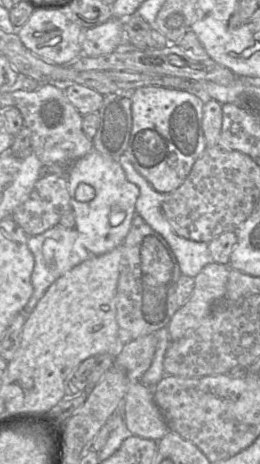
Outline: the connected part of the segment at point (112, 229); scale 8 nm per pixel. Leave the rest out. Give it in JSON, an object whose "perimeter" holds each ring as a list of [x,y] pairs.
{"perimeter":[[[93,149],[75,162],[67,181],[75,229],[85,248],[99,256],[122,245],[131,228],[140,190],[128,181],[119,161]]]}

